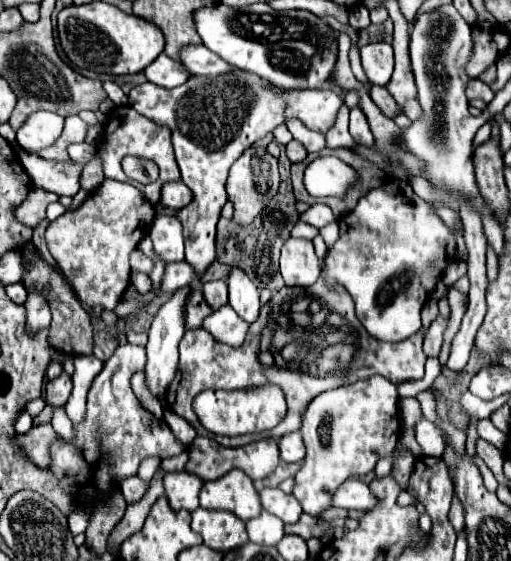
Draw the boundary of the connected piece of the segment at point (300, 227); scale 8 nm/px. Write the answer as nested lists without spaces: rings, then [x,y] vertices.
[[[299,221],[299,223],[293,227],[291,237],[301,237],[301,239],[309,239],[309,241],[311,241],[317,233],[319,233],[319,231],[317,231],[315,227],[311,227],[311,225],[307,225],[307,223]]]

